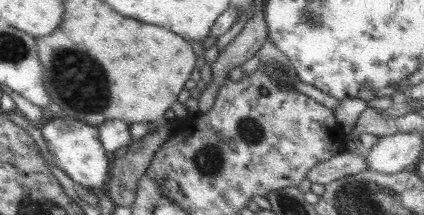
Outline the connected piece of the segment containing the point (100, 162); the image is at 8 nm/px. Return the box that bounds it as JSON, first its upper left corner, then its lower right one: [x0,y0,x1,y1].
[41,118,110,189]

